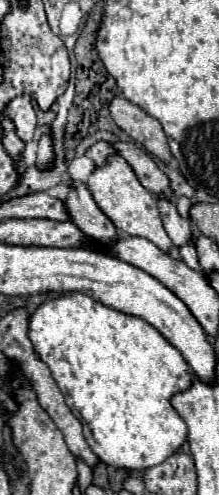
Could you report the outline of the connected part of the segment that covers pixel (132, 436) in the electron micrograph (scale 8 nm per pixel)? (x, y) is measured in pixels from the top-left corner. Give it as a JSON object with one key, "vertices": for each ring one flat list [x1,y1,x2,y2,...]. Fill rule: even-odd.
{"vertices":[[65,293,47,299,29,319,33,351,47,363,65,403,81,419,83,435,93,453,111,467,145,471,173,455,187,437,187,425,171,405,171,397,191,385,191,369,183,355,147,321,111,309,85,293]]}

